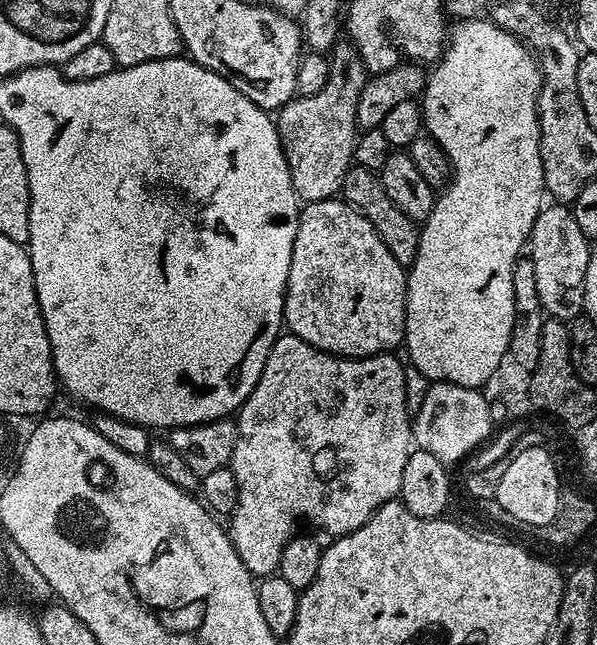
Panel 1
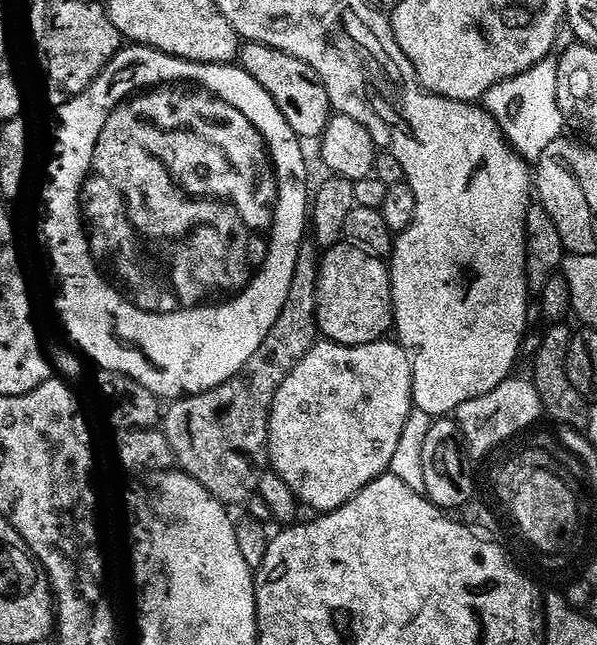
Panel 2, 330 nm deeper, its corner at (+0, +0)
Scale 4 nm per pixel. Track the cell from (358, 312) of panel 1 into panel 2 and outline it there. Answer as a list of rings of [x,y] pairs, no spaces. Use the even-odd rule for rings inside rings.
[[[355,242],[333,244],[318,264],[316,298],[318,328],[327,339],[339,344],[365,344],[379,340],[393,327],[392,277],[381,257]]]

